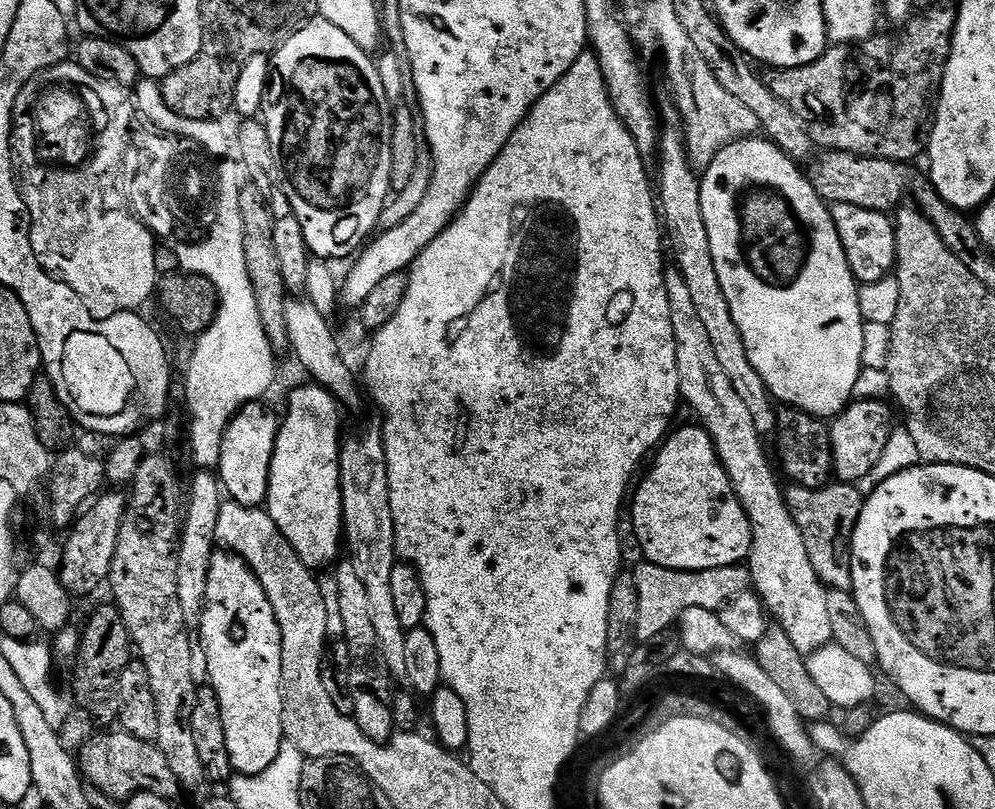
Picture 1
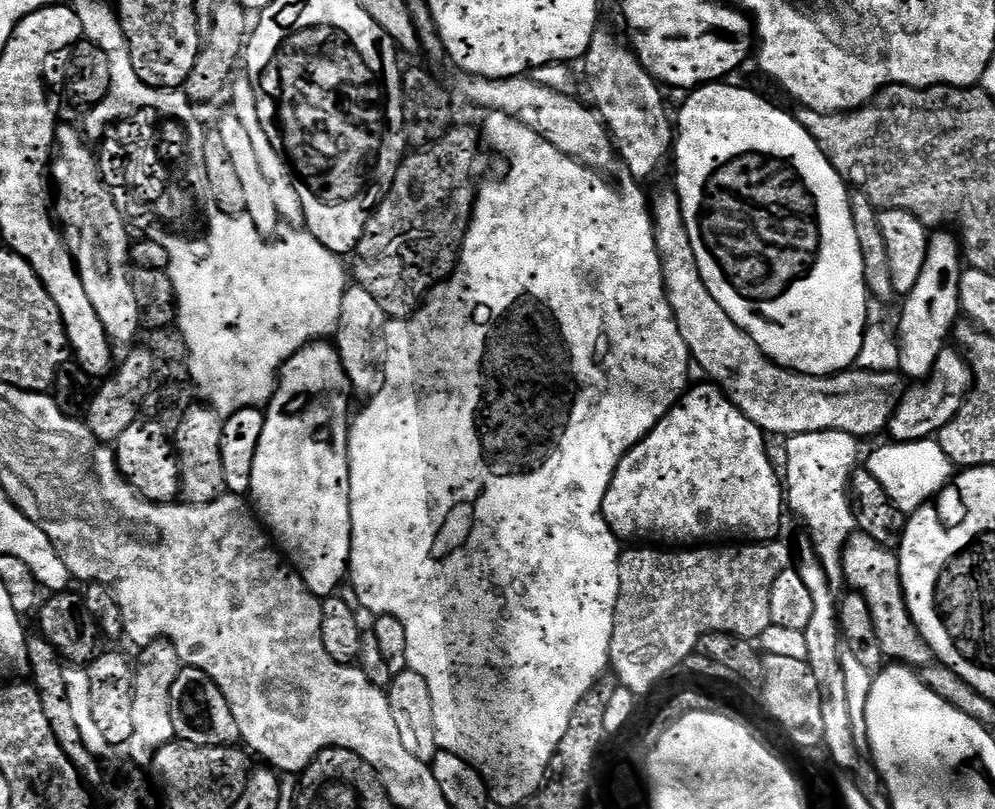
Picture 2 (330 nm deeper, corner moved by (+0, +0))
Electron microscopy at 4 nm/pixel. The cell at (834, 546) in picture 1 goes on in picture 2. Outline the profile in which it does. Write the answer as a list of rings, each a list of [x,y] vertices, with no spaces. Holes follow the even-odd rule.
[[[859,530],[852,533],[844,548],[844,580],[849,589],[863,593],[874,614],[874,628],[878,630],[878,642],[889,661],[923,670],[933,663],[934,657],[926,638],[922,636],[908,609],[904,586],[900,577],[900,557],[878,537]]]

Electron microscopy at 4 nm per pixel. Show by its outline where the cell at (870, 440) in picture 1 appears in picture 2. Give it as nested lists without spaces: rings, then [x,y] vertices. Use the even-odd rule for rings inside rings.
[[[945,346],[938,354],[936,366],[931,374],[913,383],[911,387],[909,392],[907,389],[901,395],[896,412],[886,429],[887,435],[892,435],[889,437],[893,441],[902,444],[935,437],[960,413],[972,387],[972,369],[955,347]]]

